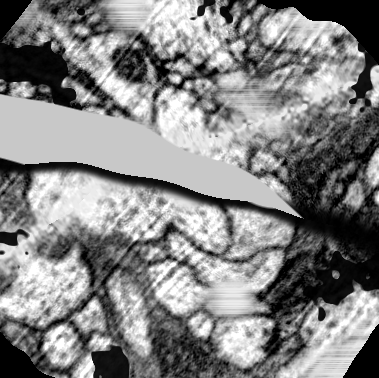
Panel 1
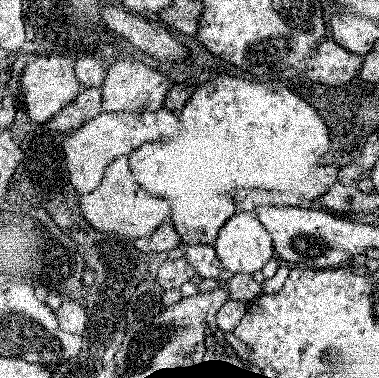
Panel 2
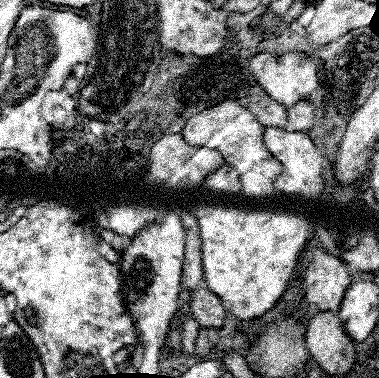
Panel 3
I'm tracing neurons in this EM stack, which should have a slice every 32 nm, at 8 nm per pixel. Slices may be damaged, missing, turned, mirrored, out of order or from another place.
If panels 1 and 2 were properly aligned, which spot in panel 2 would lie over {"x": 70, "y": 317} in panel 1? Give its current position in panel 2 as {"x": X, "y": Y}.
{"x": 199, "y": 3}

